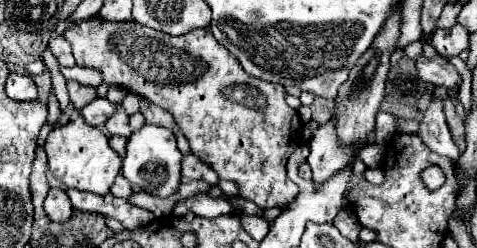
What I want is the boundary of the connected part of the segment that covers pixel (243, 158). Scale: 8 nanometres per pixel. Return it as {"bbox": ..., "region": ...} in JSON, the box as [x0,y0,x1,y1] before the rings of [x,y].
{"bbox":[64,16,304,208],"region":[[[98,16],[80,20],[76,26],[66,30],[64,38],[72,44],[78,66],[96,68],[104,82],[118,84],[130,92],[152,100],[160,108],[168,110],[196,156],[206,160],[222,180],[232,180],[240,188],[240,198],[254,202],[260,208],[274,208],[290,204],[298,194],[298,186],[286,174],[286,162],[294,148],[302,140],[304,124],[296,110],[286,104],[286,90],[280,84],[266,84],[254,80],[242,72],[242,66],[214,36],[208,28],[198,28],[182,36],[170,36],[138,22],[104,22]]]}

